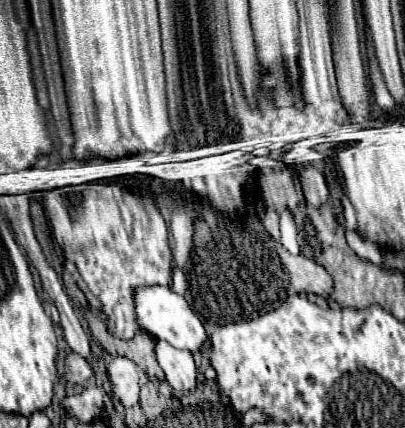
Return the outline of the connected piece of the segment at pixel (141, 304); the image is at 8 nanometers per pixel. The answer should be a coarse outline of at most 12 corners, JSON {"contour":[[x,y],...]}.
{"contour":[[163,285],[135,289],[135,323],[173,347],[199,351],[203,323]]}

